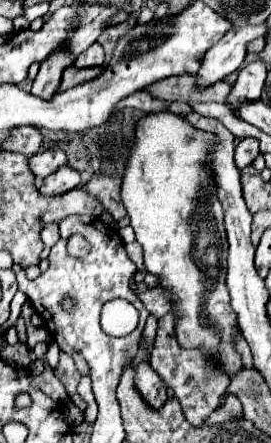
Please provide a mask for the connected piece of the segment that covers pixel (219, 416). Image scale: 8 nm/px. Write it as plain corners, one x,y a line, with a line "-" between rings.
228,394
225,404
221,405
210,417
205,424
214,425
221,424
225,421
242,418
243,407
239,399
234,394

